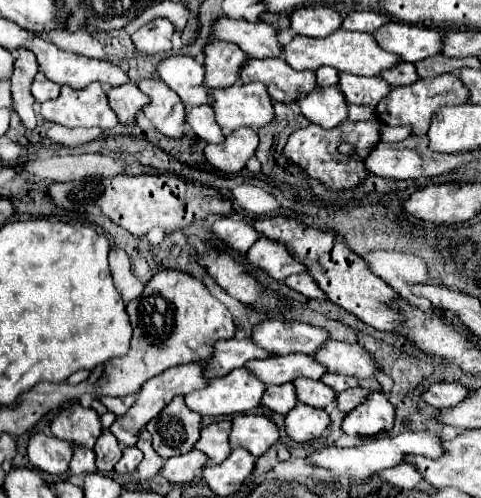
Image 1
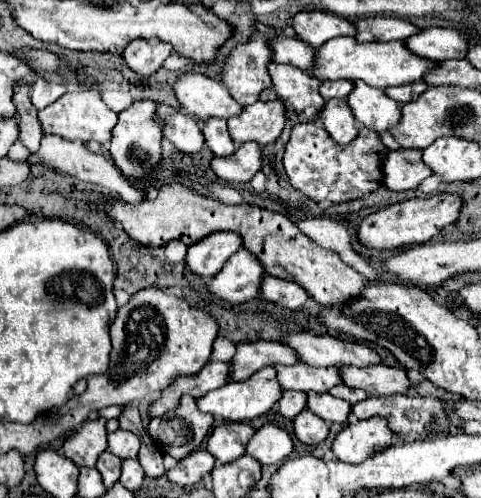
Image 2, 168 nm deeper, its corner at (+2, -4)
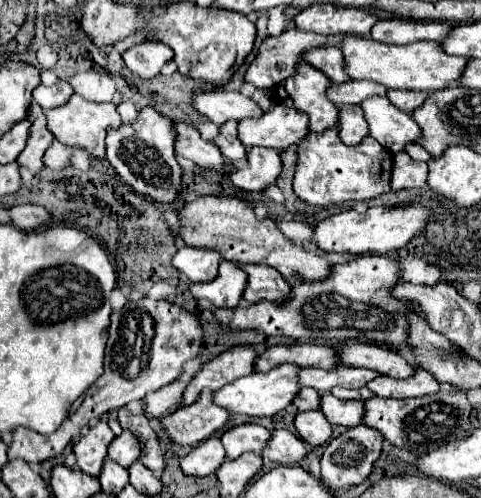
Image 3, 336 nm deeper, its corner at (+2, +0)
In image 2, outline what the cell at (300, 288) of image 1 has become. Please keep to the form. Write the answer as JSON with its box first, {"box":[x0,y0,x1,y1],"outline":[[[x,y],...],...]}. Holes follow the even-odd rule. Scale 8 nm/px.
{"box":[259,277,309,309],"outline":[[[265,277],[263,283],[261,283],[261,293],[259,293],[263,299],[267,301],[273,301],[281,307],[287,307],[287,309],[305,309],[307,301],[309,301],[309,295],[303,287],[299,287],[297,283],[291,283],[291,281],[285,281],[285,279],[277,279],[277,277]]]}

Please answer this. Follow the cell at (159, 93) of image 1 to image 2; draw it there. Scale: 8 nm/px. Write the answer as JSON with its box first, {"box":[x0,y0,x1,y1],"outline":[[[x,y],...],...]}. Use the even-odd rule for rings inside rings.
{"box":[155,103,203,153],"outline":[[[161,103],[157,107],[155,119],[163,123],[163,137],[169,139],[175,149],[179,149],[181,153],[197,153],[203,147],[203,133],[197,125],[197,121],[183,113],[181,109],[175,109],[171,105]]]}

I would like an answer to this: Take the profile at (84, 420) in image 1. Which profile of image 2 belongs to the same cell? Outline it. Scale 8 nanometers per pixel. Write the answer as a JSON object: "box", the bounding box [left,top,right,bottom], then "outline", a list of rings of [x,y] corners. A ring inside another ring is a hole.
{"box":[63,419,107,467],"outline":[[[89,419],[79,429],[71,431],[71,435],[63,443],[63,453],[77,465],[95,467],[97,457],[107,449],[107,431],[105,419]]]}

